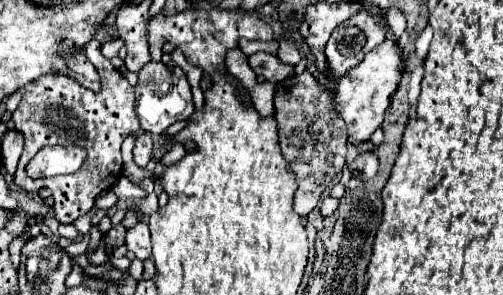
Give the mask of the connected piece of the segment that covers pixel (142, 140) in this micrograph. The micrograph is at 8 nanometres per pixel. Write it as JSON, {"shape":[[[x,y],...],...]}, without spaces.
{"shape":[[[143,132],[139,134],[137,142],[135,142],[135,148],[133,148],[133,158],[135,158],[135,164],[145,168],[149,162],[151,162],[151,152],[153,152],[153,138],[149,132]]]}

